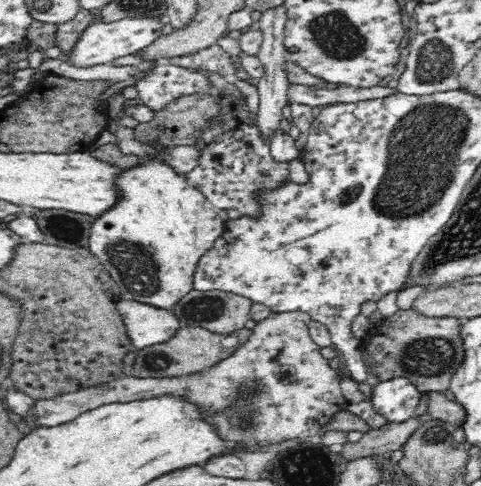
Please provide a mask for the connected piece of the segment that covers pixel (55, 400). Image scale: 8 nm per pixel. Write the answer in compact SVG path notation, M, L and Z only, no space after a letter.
M273 312L266 320L257 323L249 340L229 358L198 374L146 379L123 374L115 380L102 382L76 392L59 394L52 398L38 398L32 407L21 415L20 429L24 431L20 433L25 436L32 430L56 428L101 405L136 401L136 399L150 398L154 395L185 393L198 405L213 406L213 409L222 411L222 417L218 417L218 425L222 425L222 435L230 437L230 441L276 442L299 439L301 442L308 442L316 440L321 427L332 421L336 413L347 409L347 400L342 394L342 382L338 372L328 366L328 359L320 354L321 346L314 343L310 335L308 330L310 321L311 318L302 312Z

